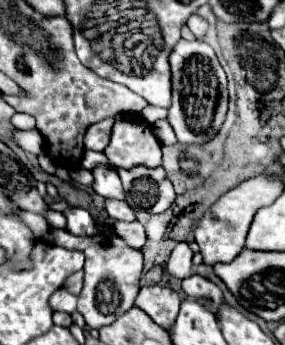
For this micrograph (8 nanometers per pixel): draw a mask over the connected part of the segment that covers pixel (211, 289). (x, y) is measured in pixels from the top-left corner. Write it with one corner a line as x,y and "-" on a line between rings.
197,274
189,276
187,280
183,280
183,292
191,298
209,298
209,300
213,300
211,302
211,312
215,316
219,314
219,306
223,304
223,296
221,296
221,290
213,282
209,282
207,278
197,276

